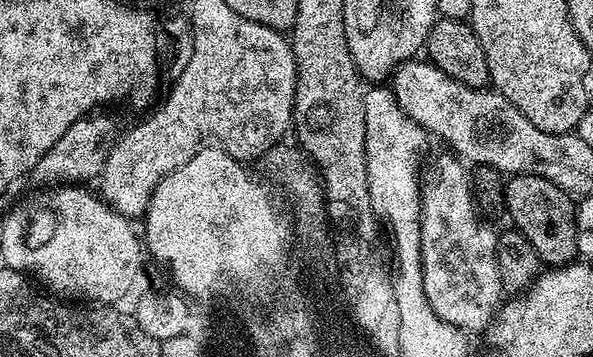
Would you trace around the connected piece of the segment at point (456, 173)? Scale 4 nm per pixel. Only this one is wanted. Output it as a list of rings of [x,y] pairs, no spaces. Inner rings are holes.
[[[447,154],[427,160],[420,175],[422,289],[430,309],[447,326],[484,333],[492,326],[505,294],[496,264],[498,231],[476,210],[469,168],[455,154]],[[476,283],[492,283],[492,291],[480,291]]]

